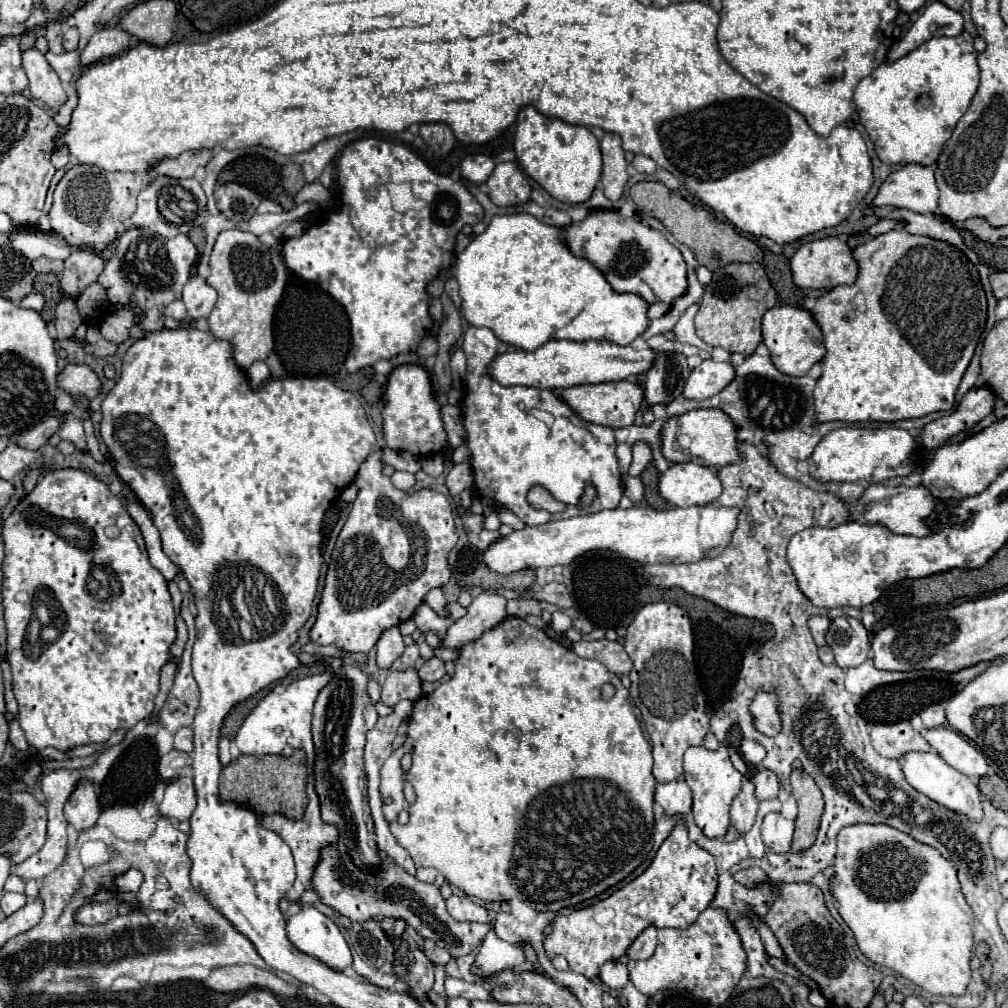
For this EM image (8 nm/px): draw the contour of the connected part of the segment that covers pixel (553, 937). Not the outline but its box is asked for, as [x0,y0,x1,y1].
[543,821,717,977]

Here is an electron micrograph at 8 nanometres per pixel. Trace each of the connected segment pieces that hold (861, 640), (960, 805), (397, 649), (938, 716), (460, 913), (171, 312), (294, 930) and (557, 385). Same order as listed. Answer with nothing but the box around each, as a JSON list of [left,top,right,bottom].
[[827,617,869,669],[899,751,983,821],[375,627,405,669],[921,705,947,729],[447,895,489,923],[165,301,187,319],[287,907,353,971],[489,341,657,389]]

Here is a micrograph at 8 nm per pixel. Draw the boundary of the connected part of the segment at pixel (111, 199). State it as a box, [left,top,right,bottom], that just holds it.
[49,165,143,251]

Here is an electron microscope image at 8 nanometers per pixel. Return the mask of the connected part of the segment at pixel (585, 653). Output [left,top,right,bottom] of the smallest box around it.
[571,639,633,675]

